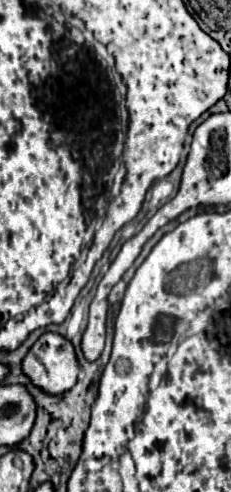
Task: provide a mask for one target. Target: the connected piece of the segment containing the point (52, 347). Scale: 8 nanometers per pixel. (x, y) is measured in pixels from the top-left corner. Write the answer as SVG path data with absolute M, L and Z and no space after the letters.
M45 332L27 352L23 372L49 394L63 394L77 384L79 362L75 346L57 332Z

